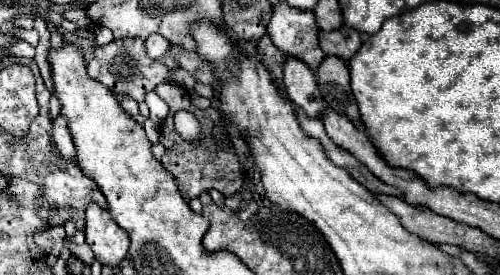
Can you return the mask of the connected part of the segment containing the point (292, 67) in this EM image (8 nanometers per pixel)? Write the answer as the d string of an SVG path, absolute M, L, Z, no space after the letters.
M288 56L284 62L284 90L290 102L300 106L308 116L320 116L326 108L318 92L316 76L298 58Z

